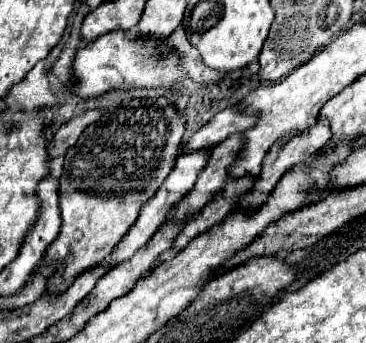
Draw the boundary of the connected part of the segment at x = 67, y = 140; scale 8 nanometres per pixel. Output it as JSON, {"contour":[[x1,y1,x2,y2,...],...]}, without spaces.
{"contour":[[88,110,88,112,82,112,82,114,76,116,76,118,72,118,70,122,62,124,62,126,56,130,52,142,48,144,50,160,54,160,54,158,58,158,58,156,64,156,66,150,68,150,68,148,78,140,78,136,84,132,84,128,90,126,92,122,96,122,102,114,104,114,102,110]]}

